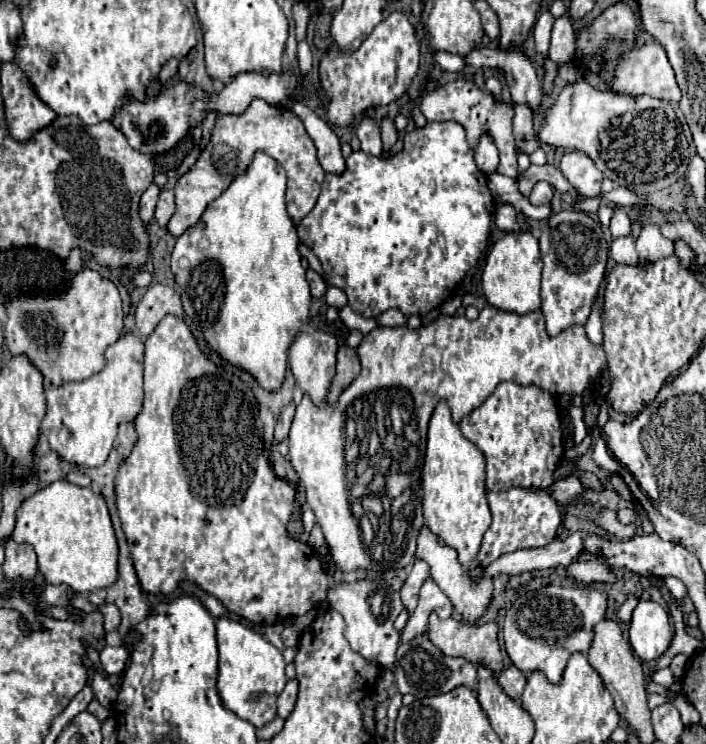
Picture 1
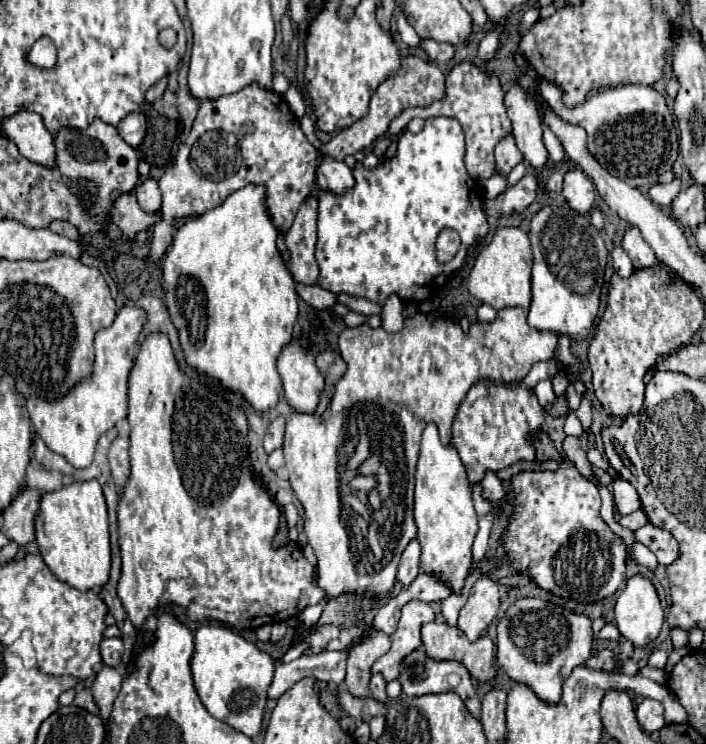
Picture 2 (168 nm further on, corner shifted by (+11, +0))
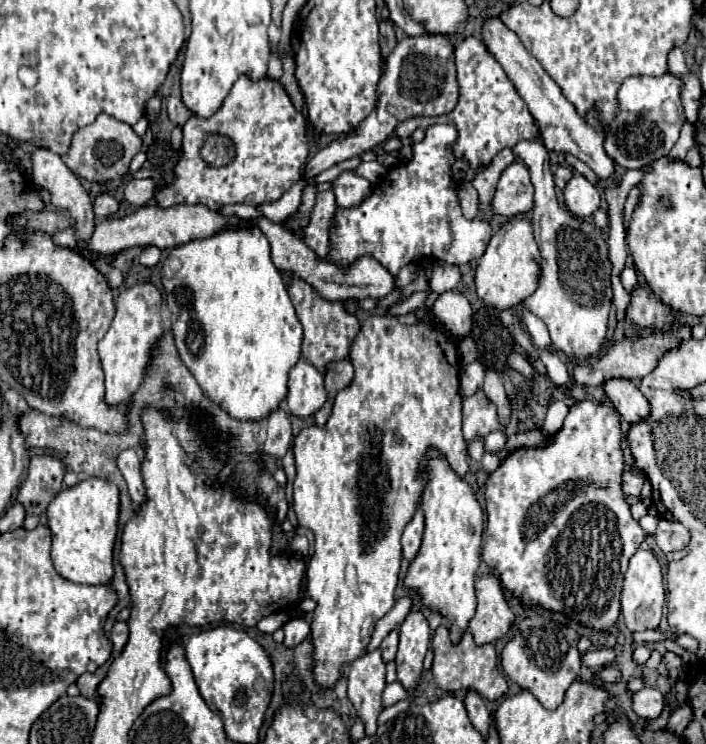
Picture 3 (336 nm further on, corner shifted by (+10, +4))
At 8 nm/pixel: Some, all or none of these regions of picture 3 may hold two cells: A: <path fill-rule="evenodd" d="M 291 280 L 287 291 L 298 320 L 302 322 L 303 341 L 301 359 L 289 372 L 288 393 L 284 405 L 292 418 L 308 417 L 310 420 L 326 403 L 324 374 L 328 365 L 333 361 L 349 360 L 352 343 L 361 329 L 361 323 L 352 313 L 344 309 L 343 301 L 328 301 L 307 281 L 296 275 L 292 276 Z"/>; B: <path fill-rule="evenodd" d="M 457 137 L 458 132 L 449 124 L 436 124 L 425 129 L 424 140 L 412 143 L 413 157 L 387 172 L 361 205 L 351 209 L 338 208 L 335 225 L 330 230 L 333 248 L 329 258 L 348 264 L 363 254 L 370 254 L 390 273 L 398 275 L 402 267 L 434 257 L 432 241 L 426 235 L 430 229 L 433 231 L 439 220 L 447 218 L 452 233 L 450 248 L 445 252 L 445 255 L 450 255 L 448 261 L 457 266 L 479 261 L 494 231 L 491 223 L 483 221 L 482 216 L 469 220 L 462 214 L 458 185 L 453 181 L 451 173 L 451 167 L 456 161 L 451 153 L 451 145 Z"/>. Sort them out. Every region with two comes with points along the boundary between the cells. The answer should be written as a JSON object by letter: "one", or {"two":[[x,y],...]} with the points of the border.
{"A":{"two":[[301,358],[303,357],[308,360],[323,374]]},"B":"one"}

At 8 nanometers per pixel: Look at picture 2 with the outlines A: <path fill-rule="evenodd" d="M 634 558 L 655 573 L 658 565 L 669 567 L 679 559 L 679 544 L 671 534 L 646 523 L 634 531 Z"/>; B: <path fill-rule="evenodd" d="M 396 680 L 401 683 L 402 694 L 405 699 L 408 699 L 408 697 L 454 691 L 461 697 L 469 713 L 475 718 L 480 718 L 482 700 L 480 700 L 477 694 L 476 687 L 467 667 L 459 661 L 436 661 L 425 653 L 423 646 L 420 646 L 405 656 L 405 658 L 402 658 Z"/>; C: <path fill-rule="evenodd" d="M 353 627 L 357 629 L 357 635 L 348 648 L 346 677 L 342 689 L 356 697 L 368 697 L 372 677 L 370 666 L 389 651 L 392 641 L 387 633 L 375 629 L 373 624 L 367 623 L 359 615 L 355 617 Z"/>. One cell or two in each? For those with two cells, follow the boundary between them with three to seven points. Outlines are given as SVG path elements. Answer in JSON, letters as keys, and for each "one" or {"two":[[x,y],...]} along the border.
{"A":{"two":[[635,541],[641,542],[647,547],[653,553],[658,564]]},"B":"one","C":"one"}

